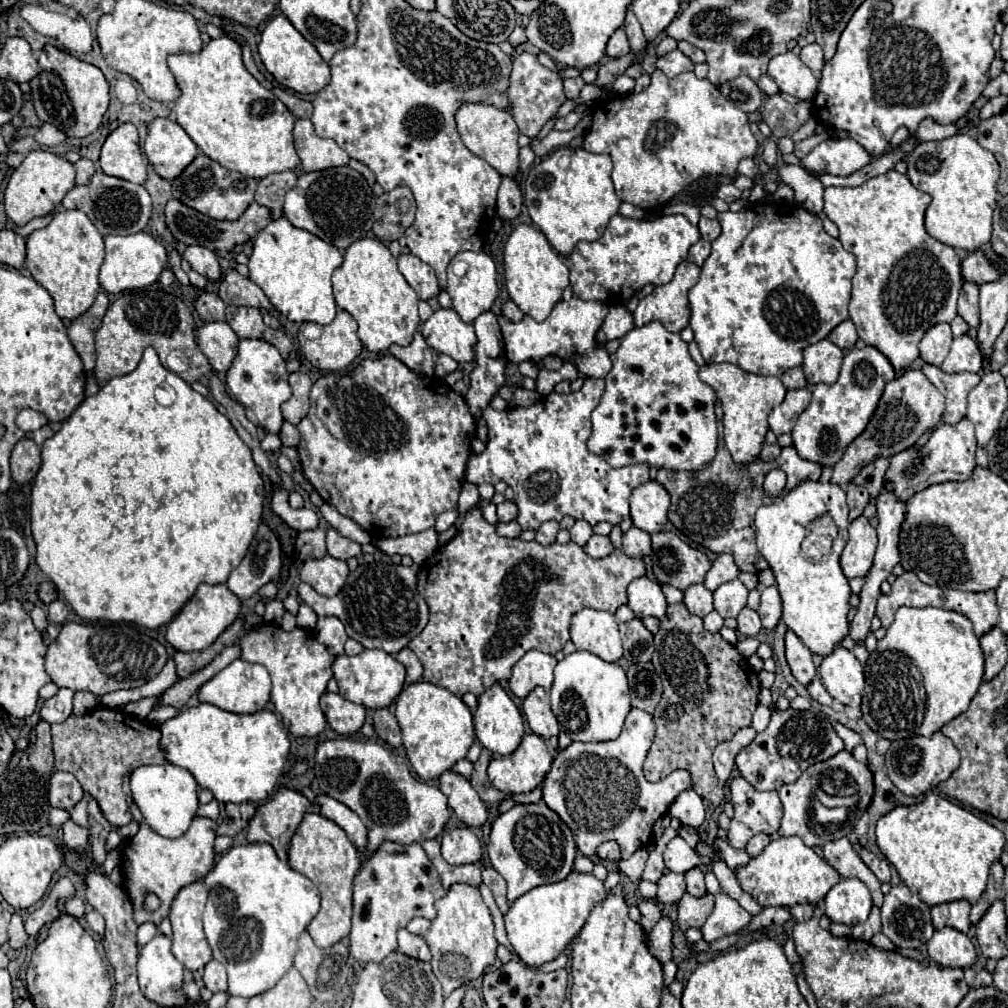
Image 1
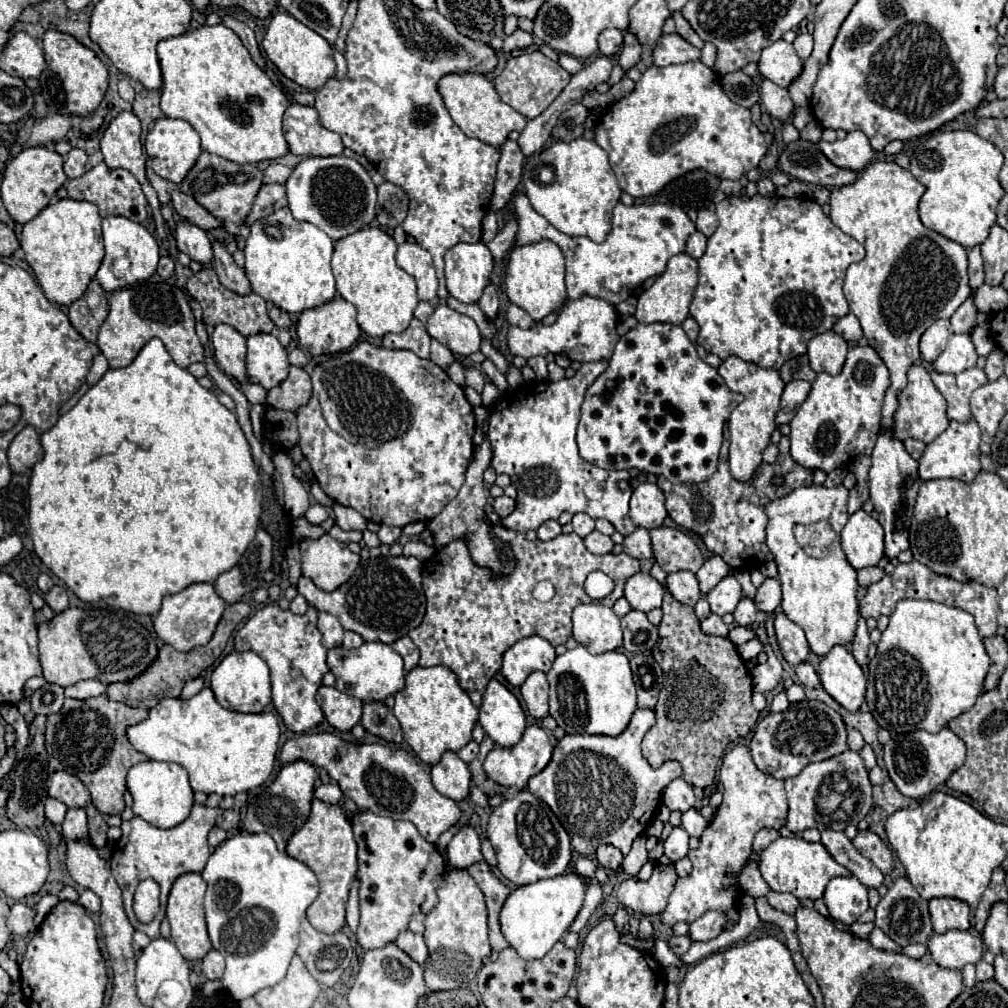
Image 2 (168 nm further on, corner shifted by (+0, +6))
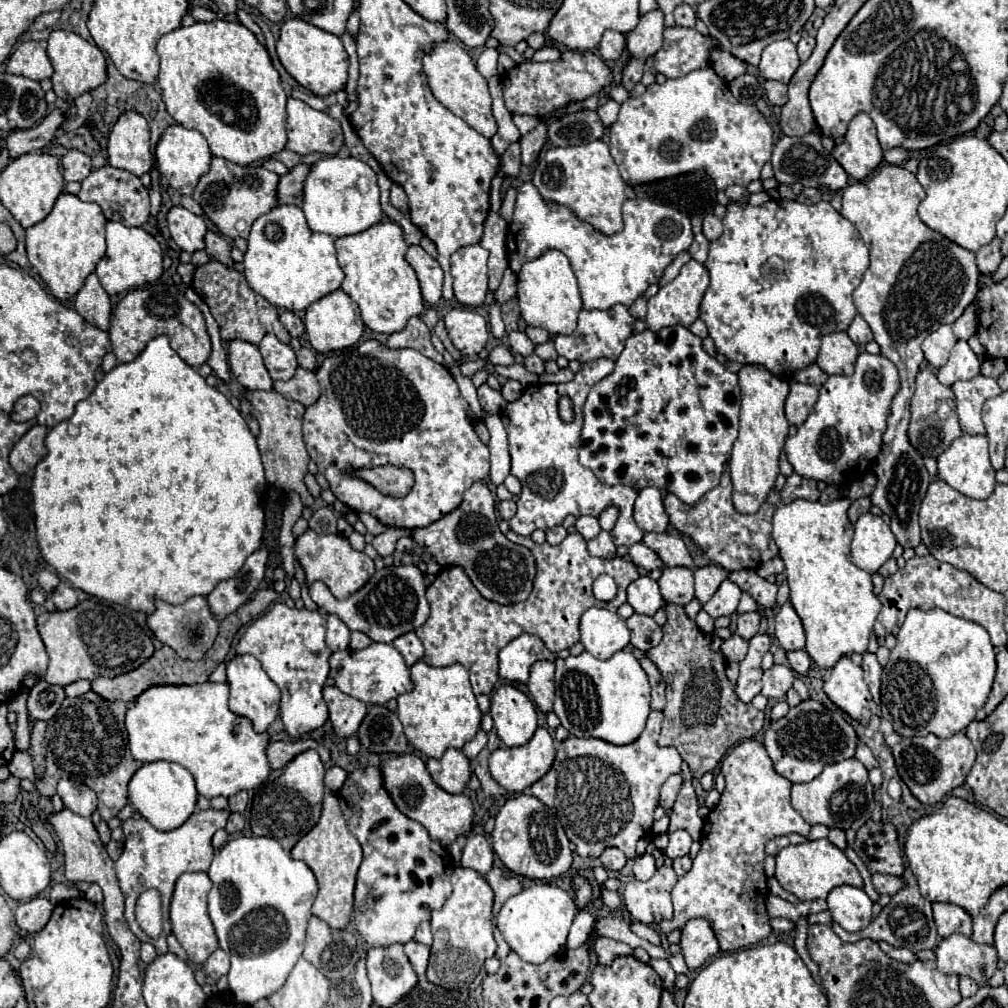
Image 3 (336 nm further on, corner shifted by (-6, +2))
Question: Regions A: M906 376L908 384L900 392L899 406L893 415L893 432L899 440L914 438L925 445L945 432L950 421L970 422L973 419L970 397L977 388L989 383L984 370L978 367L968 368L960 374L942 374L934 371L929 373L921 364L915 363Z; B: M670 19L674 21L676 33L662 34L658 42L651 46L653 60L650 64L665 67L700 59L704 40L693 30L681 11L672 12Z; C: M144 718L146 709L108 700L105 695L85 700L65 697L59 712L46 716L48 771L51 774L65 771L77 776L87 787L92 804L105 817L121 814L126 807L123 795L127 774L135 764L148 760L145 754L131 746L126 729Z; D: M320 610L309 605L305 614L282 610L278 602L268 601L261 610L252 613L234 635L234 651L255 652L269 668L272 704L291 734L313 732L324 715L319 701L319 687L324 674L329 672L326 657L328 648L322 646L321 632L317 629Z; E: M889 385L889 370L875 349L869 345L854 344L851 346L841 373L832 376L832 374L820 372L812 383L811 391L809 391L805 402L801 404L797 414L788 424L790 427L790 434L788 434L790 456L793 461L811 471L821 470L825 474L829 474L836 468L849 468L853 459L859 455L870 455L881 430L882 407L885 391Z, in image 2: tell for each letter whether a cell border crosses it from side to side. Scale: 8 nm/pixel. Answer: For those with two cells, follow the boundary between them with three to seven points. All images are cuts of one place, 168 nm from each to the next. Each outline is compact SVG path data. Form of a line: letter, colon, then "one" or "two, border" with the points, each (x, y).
A: two, border (930, 373), (932, 383), (946, 401), (945, 411), (949, 421)
B: two, border (676, 33), (688, 41), (700, 49)
C: one
D: one
E: one

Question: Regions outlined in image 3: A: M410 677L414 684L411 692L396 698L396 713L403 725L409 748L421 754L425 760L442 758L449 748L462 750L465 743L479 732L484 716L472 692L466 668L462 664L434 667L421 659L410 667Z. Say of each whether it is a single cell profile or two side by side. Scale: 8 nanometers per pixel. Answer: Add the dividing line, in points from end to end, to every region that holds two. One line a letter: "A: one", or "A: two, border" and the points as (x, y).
A: one

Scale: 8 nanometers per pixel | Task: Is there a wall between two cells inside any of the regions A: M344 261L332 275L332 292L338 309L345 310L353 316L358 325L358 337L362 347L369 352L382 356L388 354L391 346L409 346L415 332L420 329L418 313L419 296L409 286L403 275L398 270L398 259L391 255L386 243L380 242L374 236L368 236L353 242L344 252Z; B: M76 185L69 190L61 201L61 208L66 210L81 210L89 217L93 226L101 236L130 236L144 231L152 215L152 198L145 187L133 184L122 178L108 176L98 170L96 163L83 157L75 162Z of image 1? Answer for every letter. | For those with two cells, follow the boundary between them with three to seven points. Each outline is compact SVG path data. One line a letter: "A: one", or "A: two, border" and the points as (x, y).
A: one
B: two, border (97, 168), (86, 184), (76, 185)

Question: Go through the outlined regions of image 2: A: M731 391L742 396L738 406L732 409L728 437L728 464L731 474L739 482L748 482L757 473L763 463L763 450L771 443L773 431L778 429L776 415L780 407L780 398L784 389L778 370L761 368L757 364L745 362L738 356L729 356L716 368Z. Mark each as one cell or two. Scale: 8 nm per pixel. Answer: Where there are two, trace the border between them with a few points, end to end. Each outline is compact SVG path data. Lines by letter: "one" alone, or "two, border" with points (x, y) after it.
A: one

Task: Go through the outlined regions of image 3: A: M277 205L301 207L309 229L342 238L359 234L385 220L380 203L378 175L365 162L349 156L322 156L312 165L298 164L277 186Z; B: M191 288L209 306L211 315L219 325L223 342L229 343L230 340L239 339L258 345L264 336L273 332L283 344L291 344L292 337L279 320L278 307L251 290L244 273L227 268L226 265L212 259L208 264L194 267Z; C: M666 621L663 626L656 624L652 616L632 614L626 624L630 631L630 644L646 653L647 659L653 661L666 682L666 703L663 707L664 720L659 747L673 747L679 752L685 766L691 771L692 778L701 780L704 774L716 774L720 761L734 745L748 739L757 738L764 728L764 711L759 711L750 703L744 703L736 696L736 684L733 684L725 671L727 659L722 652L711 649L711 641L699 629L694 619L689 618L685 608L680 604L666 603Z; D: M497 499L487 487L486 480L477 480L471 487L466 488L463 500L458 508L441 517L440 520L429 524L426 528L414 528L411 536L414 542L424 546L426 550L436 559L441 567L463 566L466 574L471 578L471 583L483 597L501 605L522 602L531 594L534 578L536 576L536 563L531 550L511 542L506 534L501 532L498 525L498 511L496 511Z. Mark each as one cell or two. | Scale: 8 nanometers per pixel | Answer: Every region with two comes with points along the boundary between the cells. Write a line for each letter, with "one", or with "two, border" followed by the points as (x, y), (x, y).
A: two, border (310, 165), (302, 184), (301, 207)
B: one
C: two, border (662, 627), (660, 641), (645, 652)
D: one

